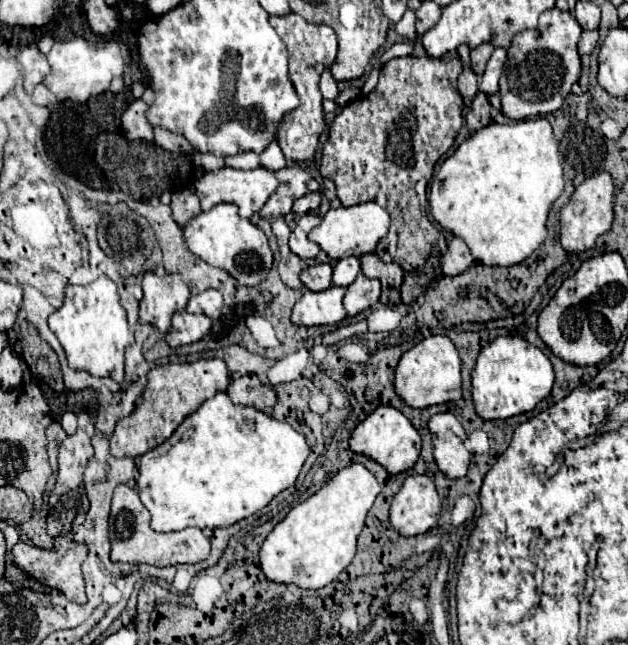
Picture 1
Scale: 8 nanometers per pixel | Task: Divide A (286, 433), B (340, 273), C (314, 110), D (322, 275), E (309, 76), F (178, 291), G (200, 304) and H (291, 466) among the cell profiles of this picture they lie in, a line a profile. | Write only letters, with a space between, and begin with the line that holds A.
A H
B
C E
D
F
G

